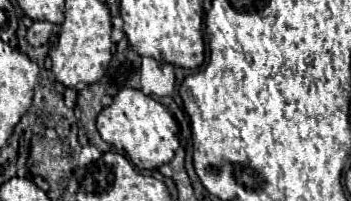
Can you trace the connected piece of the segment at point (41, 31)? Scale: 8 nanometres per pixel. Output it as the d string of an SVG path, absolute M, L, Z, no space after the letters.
M33 21L33 25L27 31L27 41L33 47L43 45L55 33L55 29L57 29L55 23L49 23L49 21Z

